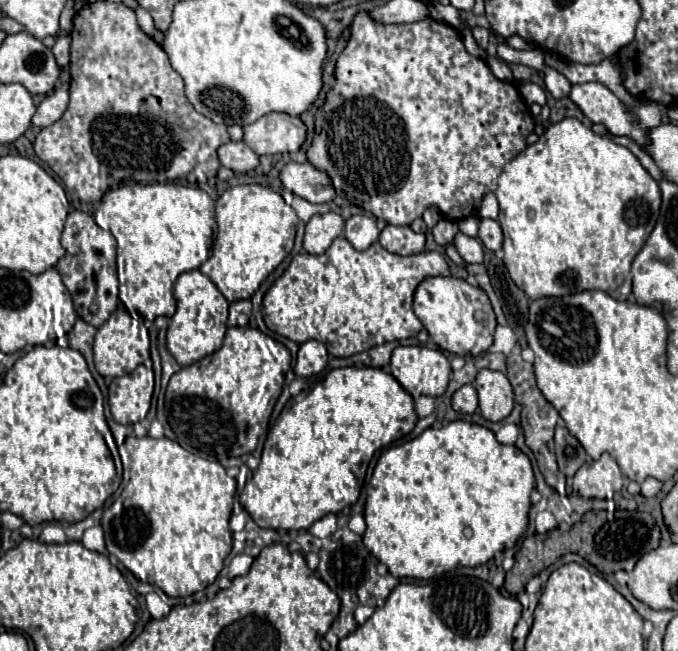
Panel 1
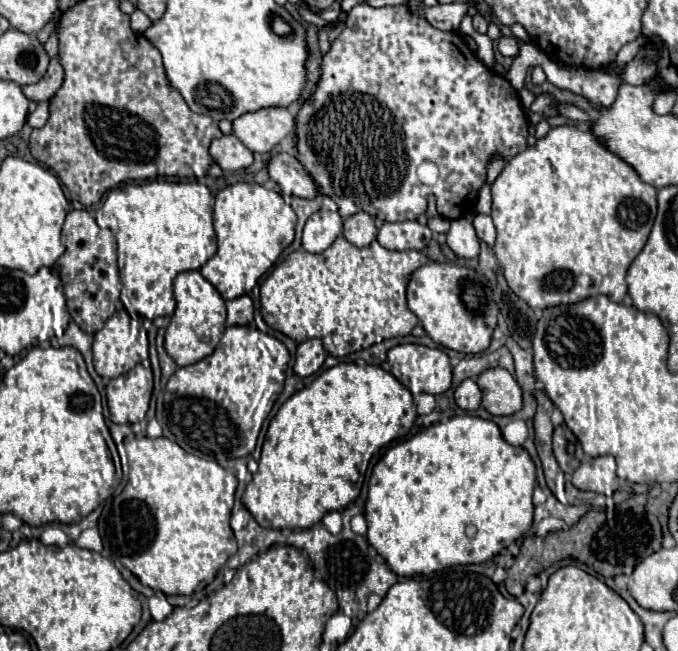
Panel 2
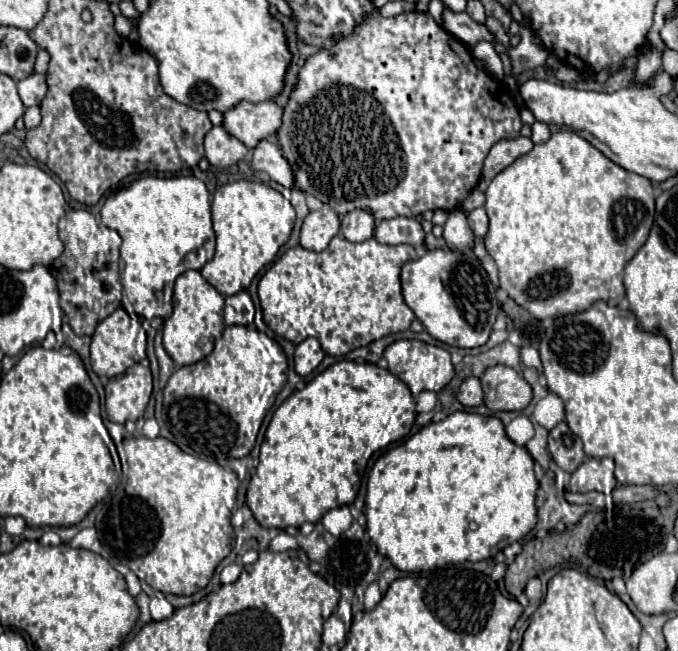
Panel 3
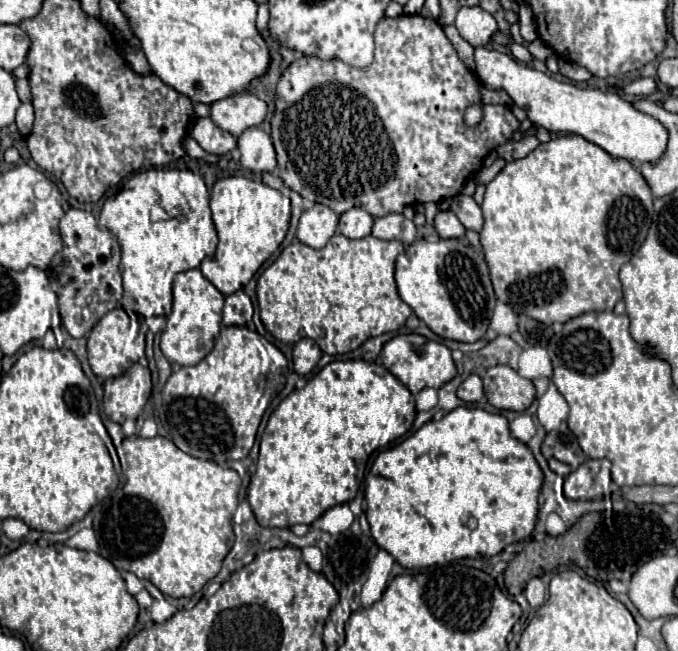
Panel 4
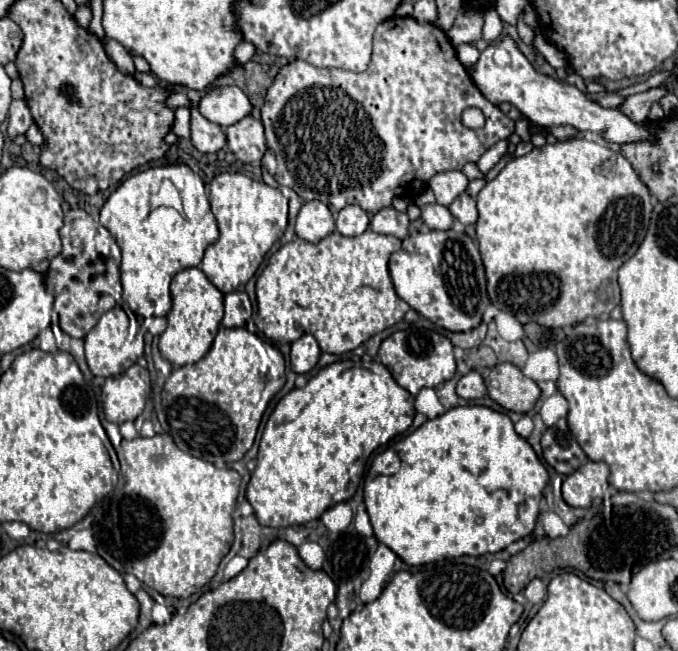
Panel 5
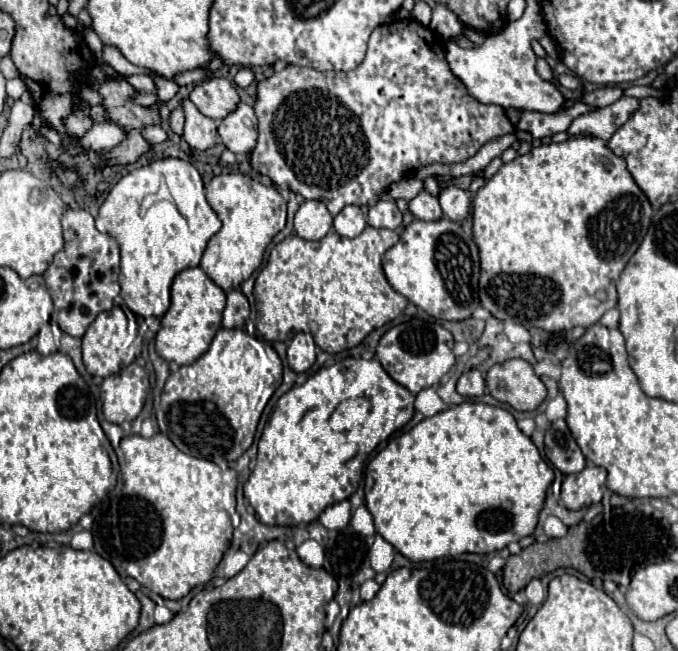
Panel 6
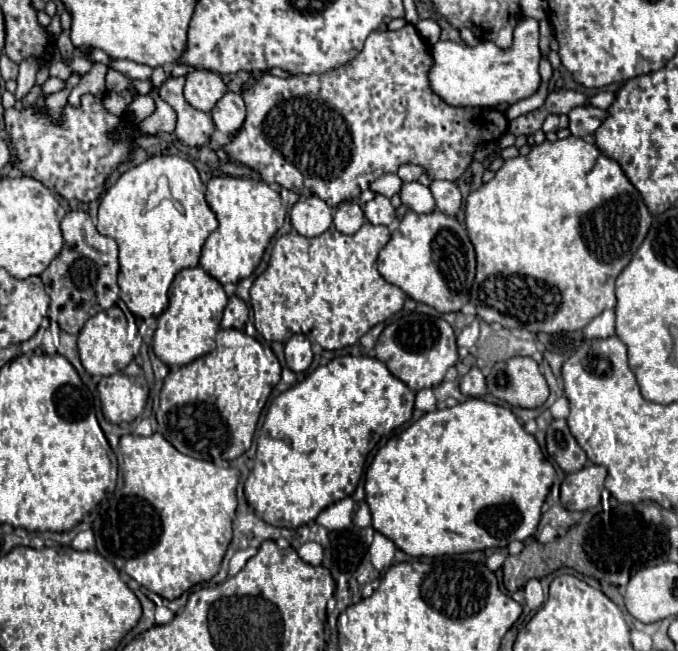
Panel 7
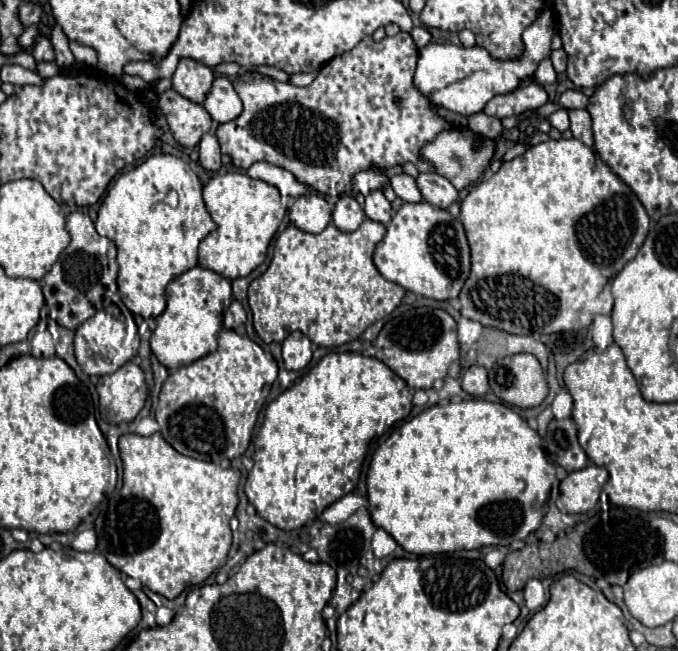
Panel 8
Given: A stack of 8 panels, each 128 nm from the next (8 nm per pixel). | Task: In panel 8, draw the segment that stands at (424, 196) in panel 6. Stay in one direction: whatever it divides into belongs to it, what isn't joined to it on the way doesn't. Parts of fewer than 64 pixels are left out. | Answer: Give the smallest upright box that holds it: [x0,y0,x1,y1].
[390,174,424,204]

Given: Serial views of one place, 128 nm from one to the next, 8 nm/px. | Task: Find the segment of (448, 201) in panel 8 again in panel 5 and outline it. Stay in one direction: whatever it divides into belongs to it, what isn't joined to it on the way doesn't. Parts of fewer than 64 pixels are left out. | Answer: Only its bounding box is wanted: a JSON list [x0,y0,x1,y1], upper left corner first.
[448,192,478,226]

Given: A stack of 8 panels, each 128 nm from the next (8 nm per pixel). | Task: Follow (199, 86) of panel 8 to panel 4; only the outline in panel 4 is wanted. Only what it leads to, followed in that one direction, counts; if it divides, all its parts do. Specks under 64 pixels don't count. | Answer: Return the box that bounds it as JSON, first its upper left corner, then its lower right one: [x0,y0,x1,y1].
[210,94,268,136]

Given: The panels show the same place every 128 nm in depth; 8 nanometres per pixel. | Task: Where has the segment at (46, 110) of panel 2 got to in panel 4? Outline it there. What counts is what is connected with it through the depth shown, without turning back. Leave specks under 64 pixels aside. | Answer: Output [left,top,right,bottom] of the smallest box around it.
[16,104,34,136]

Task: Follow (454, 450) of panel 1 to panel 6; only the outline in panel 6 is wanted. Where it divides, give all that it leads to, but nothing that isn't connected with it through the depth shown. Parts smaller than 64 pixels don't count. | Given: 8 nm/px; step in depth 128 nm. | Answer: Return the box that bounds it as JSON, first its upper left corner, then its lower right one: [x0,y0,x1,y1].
[364,402,554,562]

